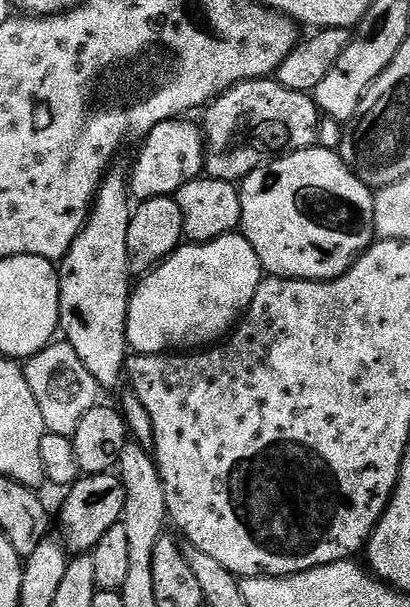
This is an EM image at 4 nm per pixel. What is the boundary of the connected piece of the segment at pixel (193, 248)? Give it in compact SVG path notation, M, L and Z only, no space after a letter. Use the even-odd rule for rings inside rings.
M241 233L225 235L219 239L213 239L210 243L183 245L179 247L159 267L154 268L149 275L145 276L139 282L142 283L139 287L137 284L133 288L130 296L130 308L128 309L128 321L126 322L126 342L129 350L139 355L165 355L167 353L186 353L191 349L206 349L211 345L217 344L223 337L231 334L232 328L239 322L240 316L248 310L252 297L256 297L256 289L261 285L263 278L264 272L260 257L256 257L256 249L252 249L250 242Z

